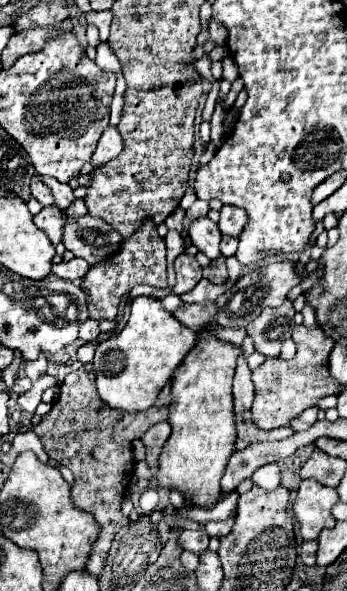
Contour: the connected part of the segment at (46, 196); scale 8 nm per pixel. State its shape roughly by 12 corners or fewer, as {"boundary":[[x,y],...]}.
{"boundary":[[32,179],[32,195],[42,205],[52,205],[54,197],[48,185]]}

